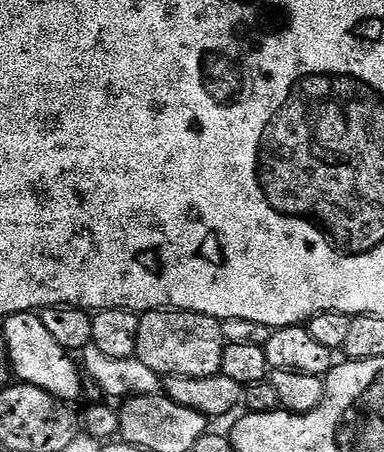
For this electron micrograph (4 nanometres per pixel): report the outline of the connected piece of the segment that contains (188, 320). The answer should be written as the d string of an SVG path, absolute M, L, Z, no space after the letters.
M148 310L138 319L136 332L136 356L144 362L145 367L159 376L208 378L221 375L222 361L224 360L224 340L222 322L212 316L197 314L191 310Z

